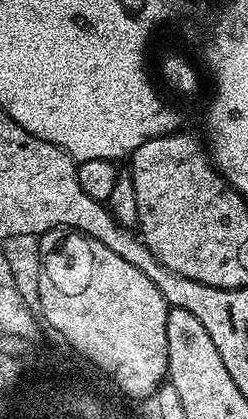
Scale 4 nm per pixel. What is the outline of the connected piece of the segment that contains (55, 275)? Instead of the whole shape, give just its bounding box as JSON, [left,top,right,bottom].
[38,230,169,399]

